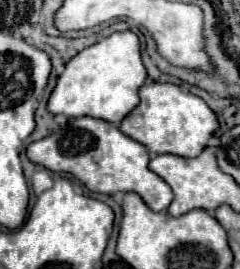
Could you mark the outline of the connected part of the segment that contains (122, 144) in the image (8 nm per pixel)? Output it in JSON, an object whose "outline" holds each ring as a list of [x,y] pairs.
{"outline":[[[75,118],[63,130],[29,144],[27,156],[31,162],[45,166],[55,172],[69,172],[79,178],[91,192],[97,194],[117,194],[117,192],[137,192],[145,204],[163,212],[173,202],[173,192],[169,184],[149,170],[149,152],[143,144],[125,136],[117,126],[99,118]]]}

